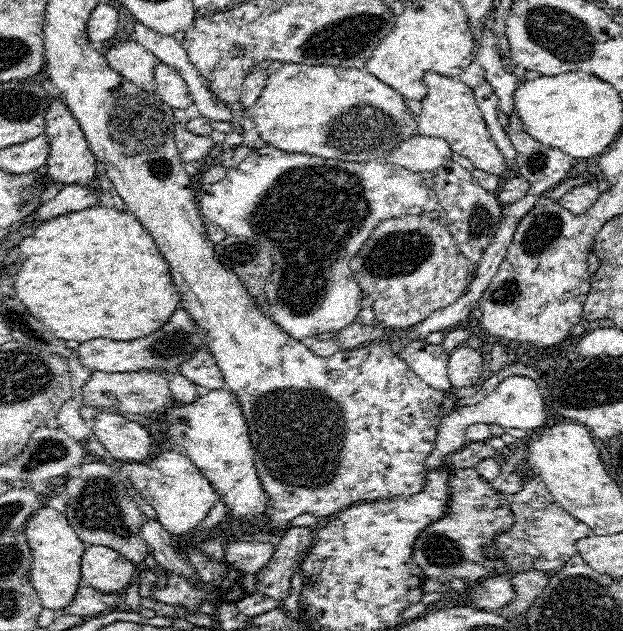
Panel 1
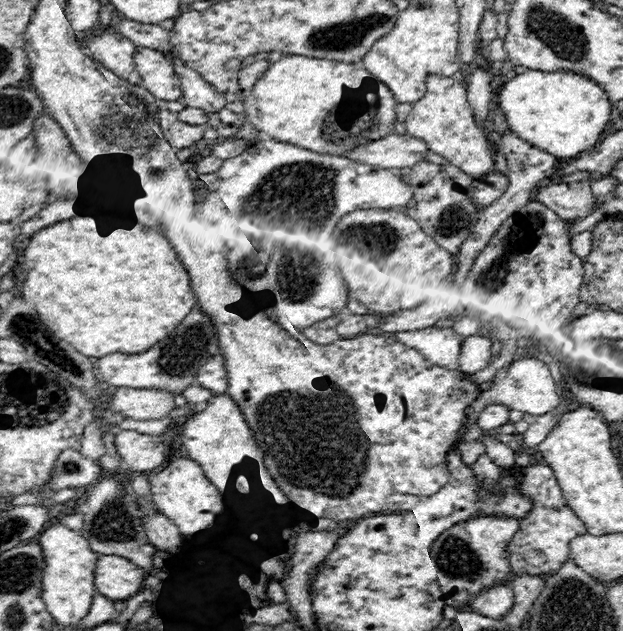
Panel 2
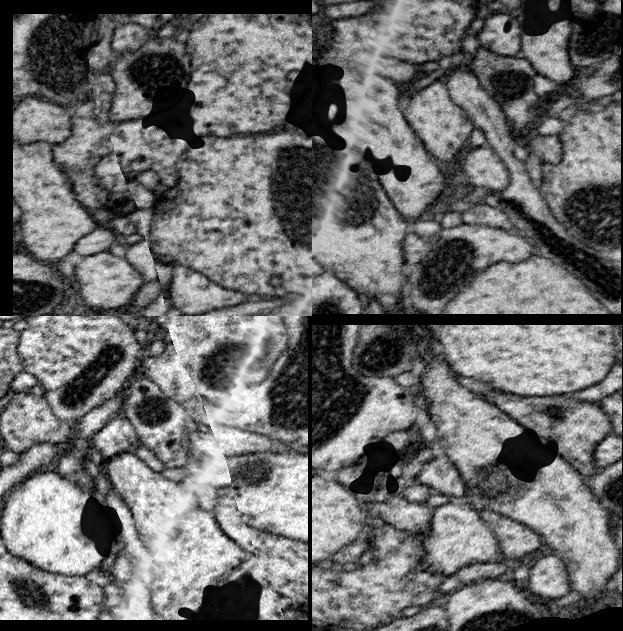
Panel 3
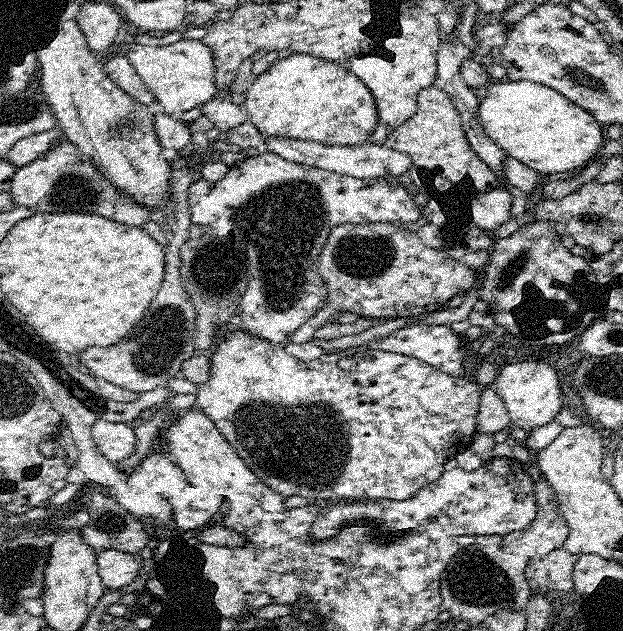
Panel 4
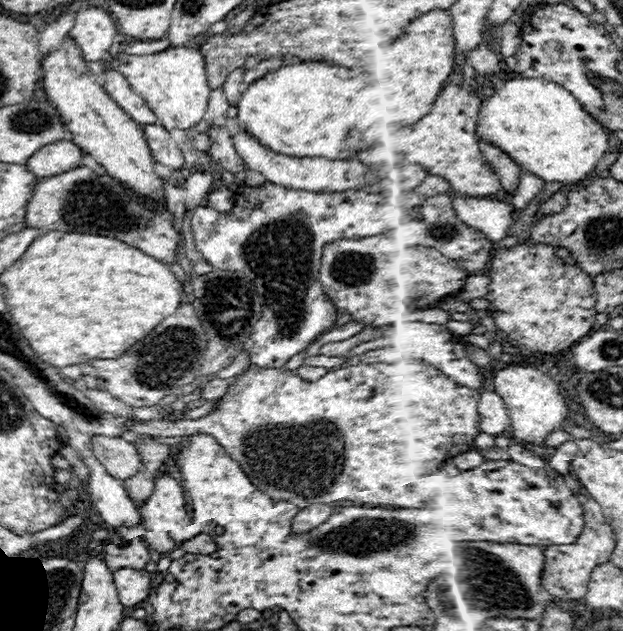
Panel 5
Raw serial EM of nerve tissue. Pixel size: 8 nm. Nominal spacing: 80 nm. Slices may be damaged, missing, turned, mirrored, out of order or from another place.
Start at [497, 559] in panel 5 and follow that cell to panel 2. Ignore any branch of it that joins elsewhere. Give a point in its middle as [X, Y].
[470, 557]

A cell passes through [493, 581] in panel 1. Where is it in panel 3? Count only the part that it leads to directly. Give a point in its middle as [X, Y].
[129, 37]

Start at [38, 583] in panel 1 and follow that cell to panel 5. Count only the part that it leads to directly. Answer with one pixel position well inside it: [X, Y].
[99, 617]

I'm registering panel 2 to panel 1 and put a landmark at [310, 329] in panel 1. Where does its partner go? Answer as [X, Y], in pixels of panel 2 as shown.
[304, 315]

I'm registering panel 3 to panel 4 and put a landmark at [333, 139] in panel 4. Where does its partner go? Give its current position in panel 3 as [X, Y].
[260, 460]

